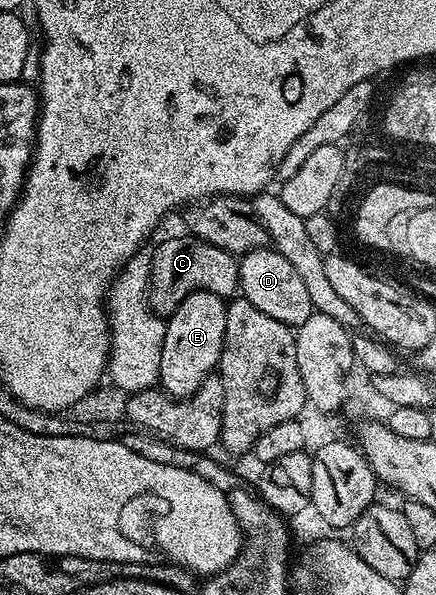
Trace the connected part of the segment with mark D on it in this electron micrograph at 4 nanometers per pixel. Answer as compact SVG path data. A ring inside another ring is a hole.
M273 247L253 249L250 253L241 254L238 263L238 287L241 296L252 303L252 307L257 307L264 311L264 315L272 315L272 319L291 327L304 324L311 313L315 312L299 273Z

